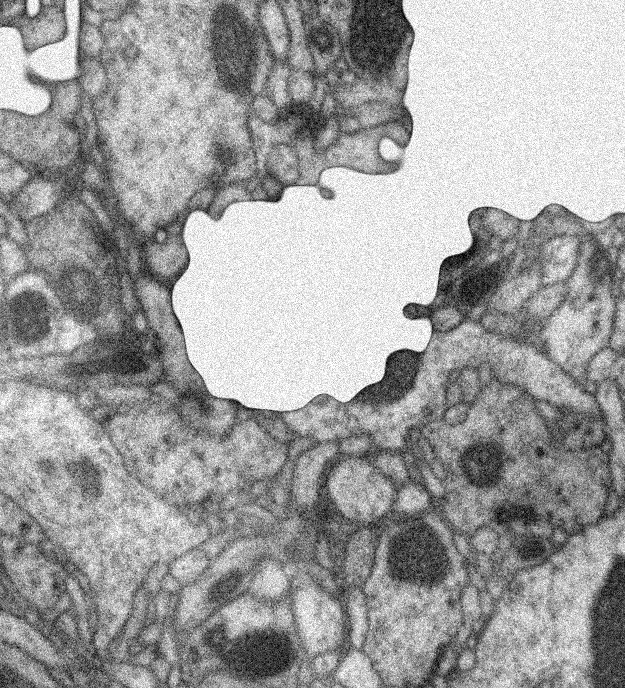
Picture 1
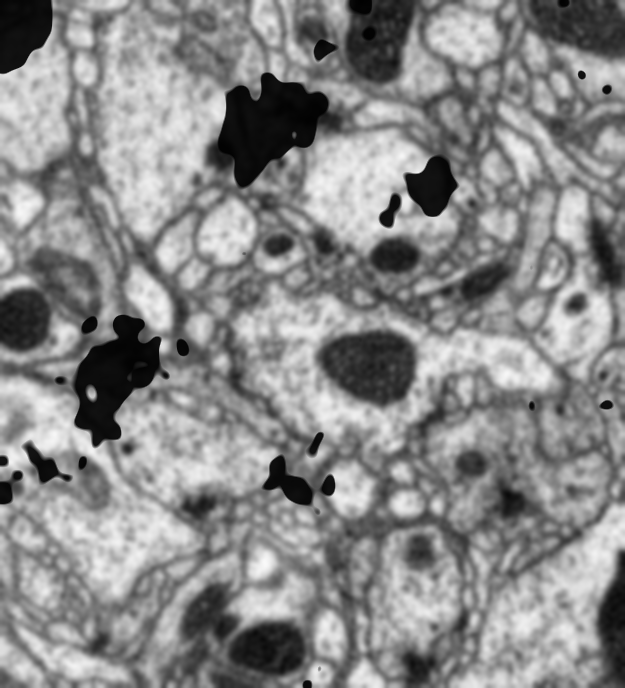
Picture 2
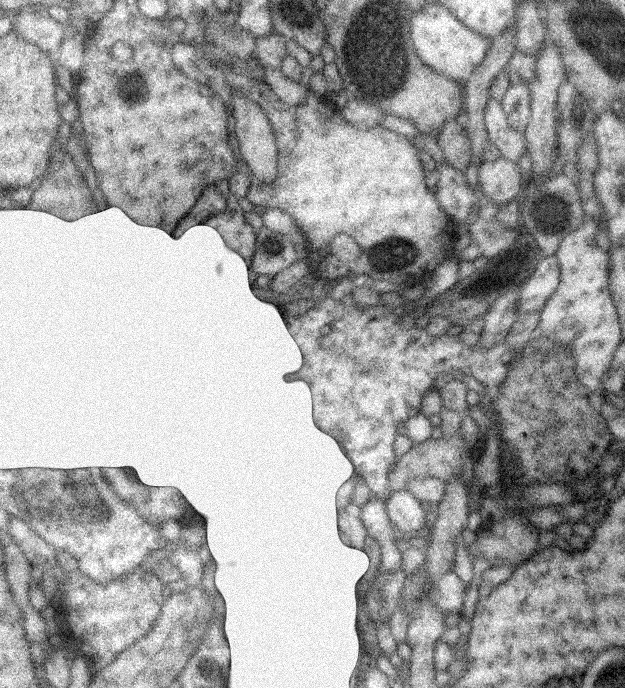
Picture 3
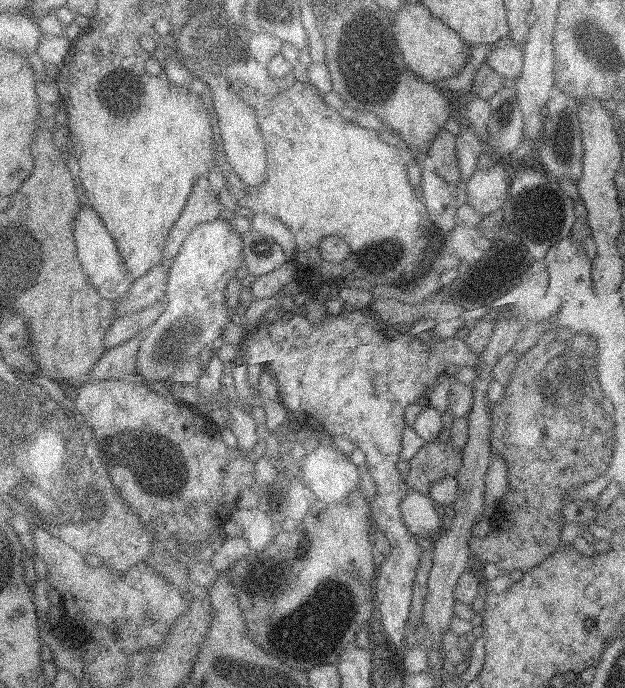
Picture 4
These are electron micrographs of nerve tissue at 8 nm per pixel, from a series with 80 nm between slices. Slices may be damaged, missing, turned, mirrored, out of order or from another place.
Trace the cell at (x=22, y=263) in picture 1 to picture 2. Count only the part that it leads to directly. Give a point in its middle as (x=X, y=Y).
(x=1, y=258)

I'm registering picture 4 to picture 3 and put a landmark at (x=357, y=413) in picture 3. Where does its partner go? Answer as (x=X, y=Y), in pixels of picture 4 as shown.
(x=369, y=411)

